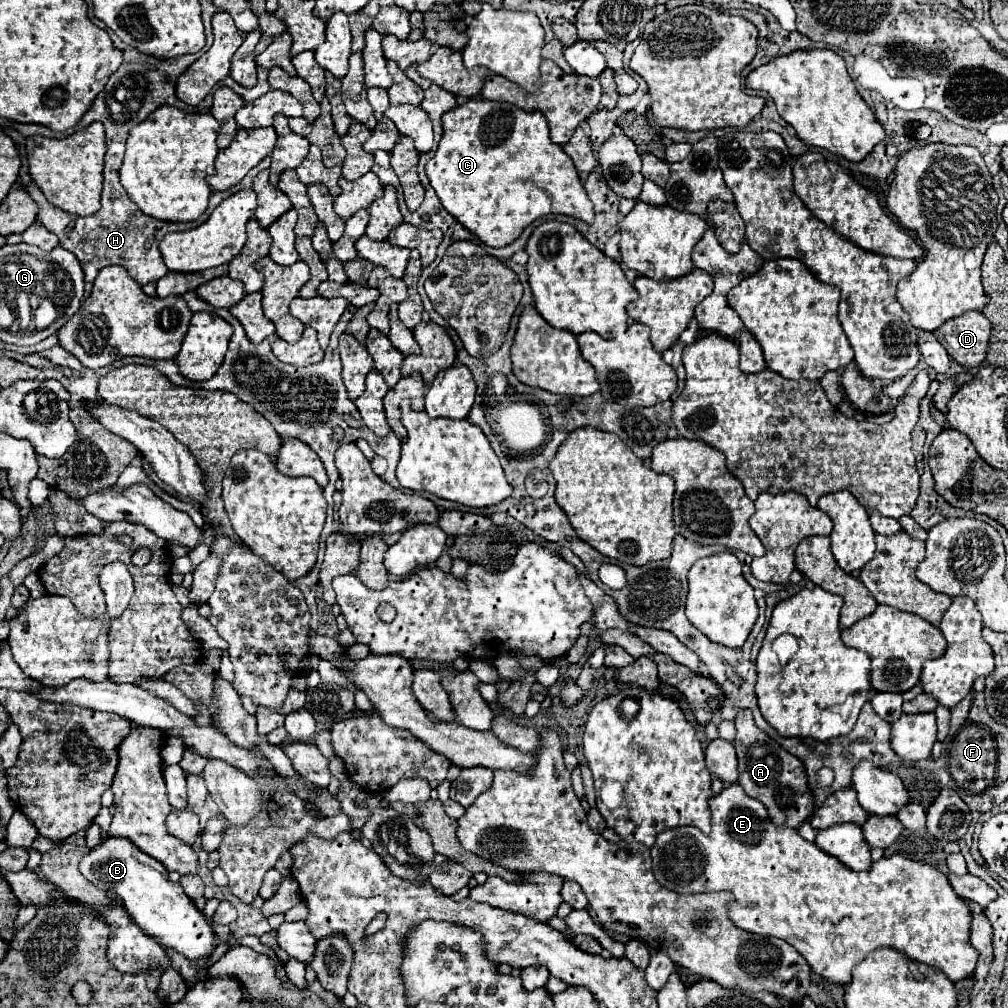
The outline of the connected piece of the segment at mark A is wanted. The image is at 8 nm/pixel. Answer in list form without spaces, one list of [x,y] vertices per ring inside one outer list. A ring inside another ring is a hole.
[[[742,709],[736,715],[734,723],[736,723],[734,747],[738,755],[738,773],[740,773],[738,783],[752,799],[758,799],[768,809],[770,821],[774,825],[798,829],[814,811],[812,791],[808,787],[804,763],[796,755],[784,751],[764,731],[760,731],[752,719],[752,711]]]

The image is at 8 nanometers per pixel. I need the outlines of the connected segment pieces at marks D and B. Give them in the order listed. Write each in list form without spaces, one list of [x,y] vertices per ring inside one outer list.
[[[966,311],[936,329],[938,341],[962,367],[980,367],[986,359],[992,323],[980,311]]]
[[[106,837],[100,845],[90,849],[78,863],[80,873],[98,889],[114,891],[124,903],[134,923],[162,945],[186,955],[188,959],[210,957],[214,951],[214,931],[208,919],[184,895],[180,883],[168,879],[168,869],[142,853],[132,841],[120,837]]]

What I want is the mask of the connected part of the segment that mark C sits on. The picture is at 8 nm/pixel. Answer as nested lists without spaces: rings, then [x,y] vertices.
[[[468,99],[468,103],[454,107],[442,119],[444,135],[436,155],[426,163],[426,175],[444,209],[470,233],[474,233],[488,247],[506,247],[520,237],[520,233],[540,217],[568,215],[592,223],[594,209],[588,199],[572,159],[560,145],[554,145],[548,135],[548,121],[540,111],[522,111],[516,105]]]

